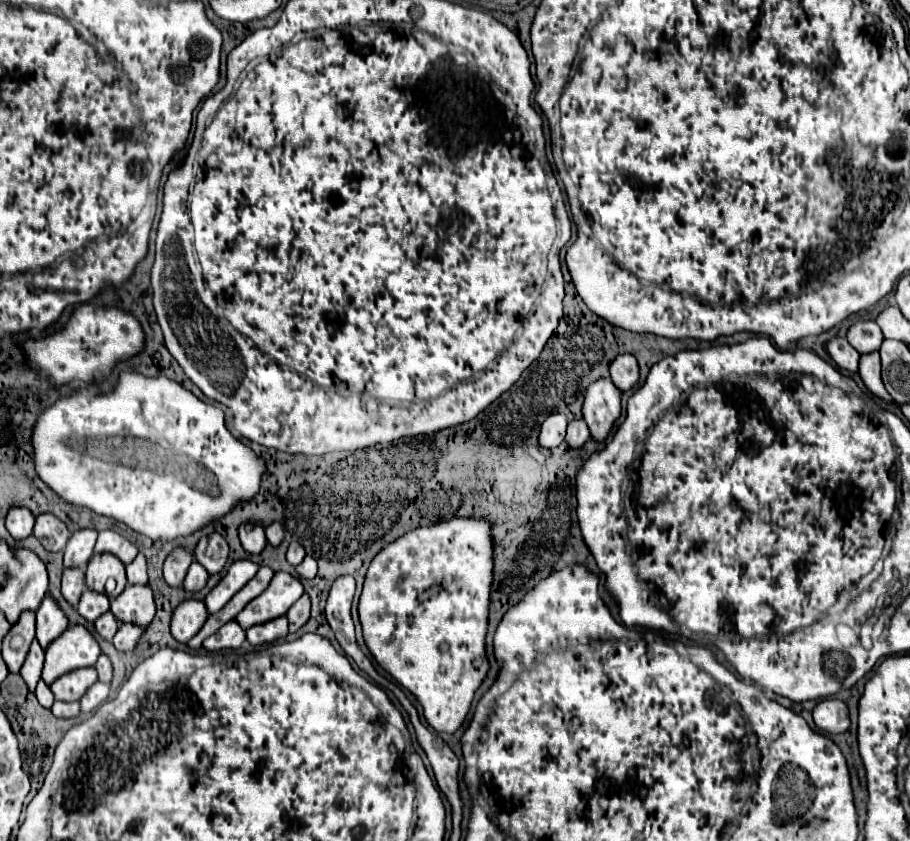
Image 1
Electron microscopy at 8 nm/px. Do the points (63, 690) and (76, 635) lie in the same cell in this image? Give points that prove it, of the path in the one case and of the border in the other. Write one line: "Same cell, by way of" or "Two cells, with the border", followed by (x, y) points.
Two cells, with the border (50, 686), (52, 685), (52, 683), (54, 683), (54, 681), (59, 680), (59, 678), (62, 678), (66, 673), (75, 672), (76, 669), (95, 667)

